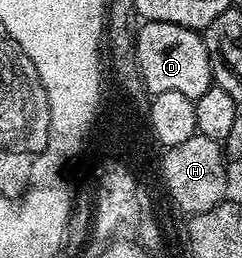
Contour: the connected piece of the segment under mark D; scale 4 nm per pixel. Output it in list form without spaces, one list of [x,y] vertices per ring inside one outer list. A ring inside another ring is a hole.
[[[144,21],[138,30],[138,62],[146,93],[175,90],[187,94],[194,102],[214,87],[213,63],[205,45],[205,37],[196,28],[175,26],[171,22]]]

